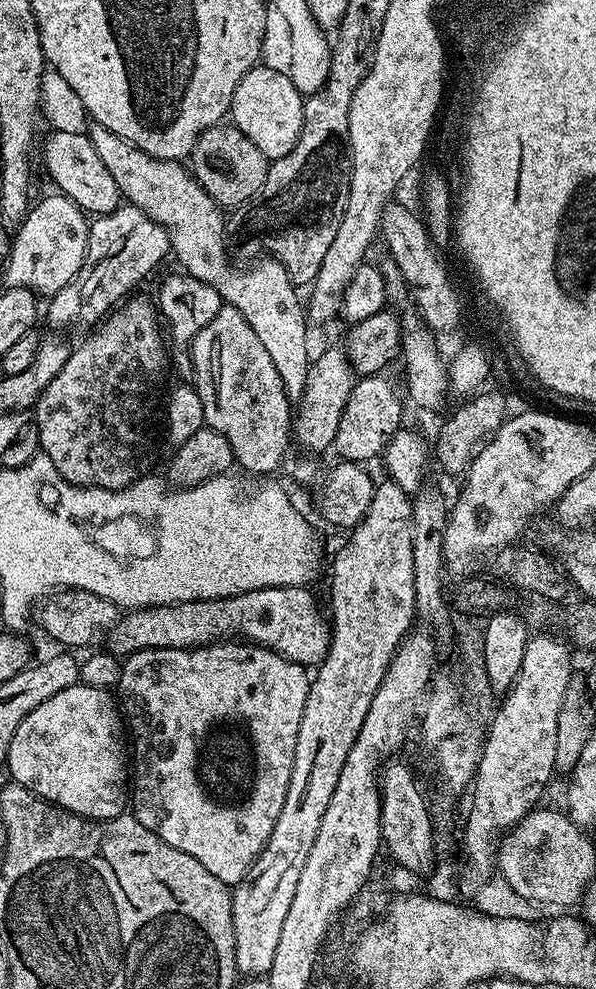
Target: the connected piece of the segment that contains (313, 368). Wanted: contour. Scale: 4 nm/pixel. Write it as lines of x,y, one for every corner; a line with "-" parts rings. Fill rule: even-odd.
343,347
328,348
320,357
313,359
308,365
306,374
306,390
294,408
292,434
295,443
300,443
305,453
319,454
333,447
336,443
338,422
342,420
342,410
350,398
350,390
354,383
352,361

